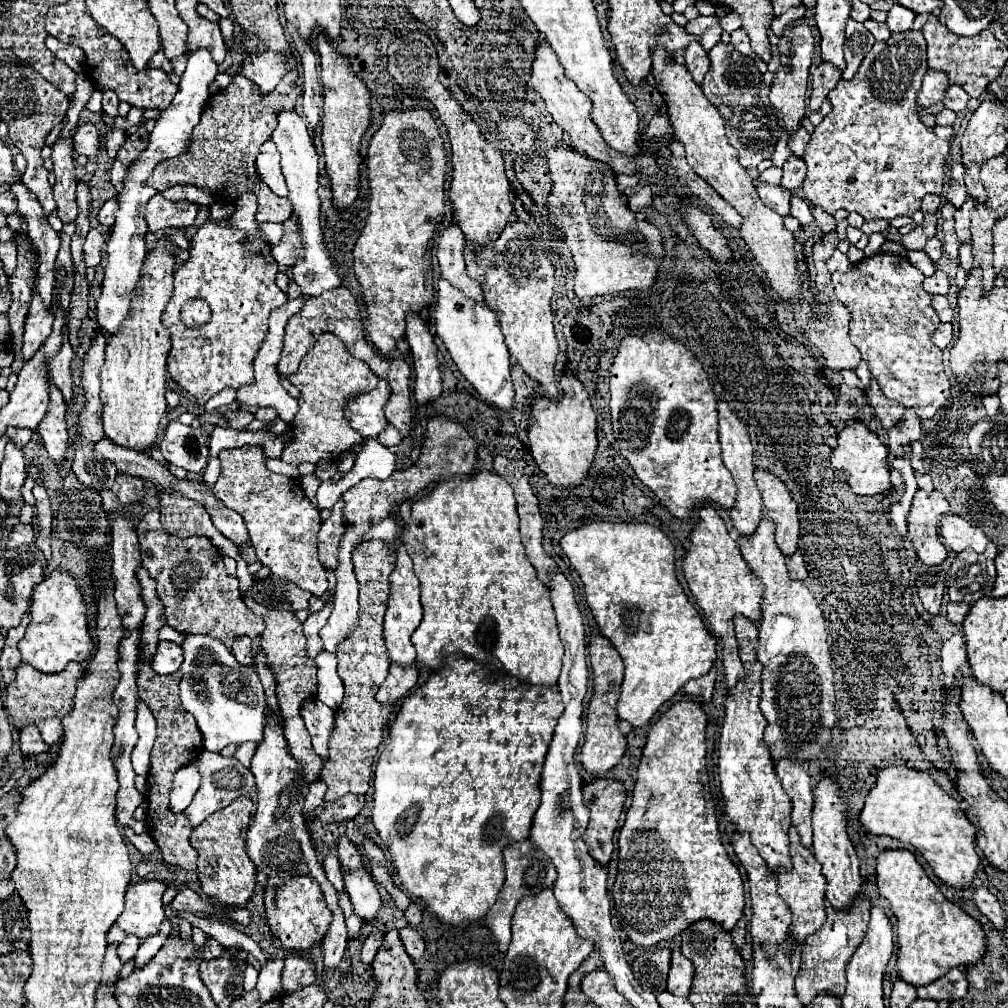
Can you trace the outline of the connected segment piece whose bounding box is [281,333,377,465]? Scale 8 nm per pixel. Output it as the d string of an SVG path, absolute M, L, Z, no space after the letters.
M333 333L319 335L317 343L303 357L297 373L291 375L289 381L301 391L301 397L299 397L299 413L291 423L295 439L285 447L281 461L291 465L299 465L303 461L317 463L321 459L331 461L363 441L363 437L349 427L343 407L345 401L355 393L359 395L375 389L377 375L369 369L367 363L355 359Z

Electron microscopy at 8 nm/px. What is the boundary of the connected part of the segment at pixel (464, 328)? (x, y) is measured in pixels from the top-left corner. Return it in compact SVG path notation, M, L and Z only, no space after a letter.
M439 279L435 297L435 327L459 373L477 389L477 393L487 403L503 411L513 411L515 391L509 375L509 349L505 345L499 319L489 309L489 305L485 301L479 303L465 297L465 293L457 291L449 281Z

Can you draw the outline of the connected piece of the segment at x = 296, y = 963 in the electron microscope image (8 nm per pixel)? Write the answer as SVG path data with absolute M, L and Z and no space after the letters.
M289 955L283 971L283 991L293 993L303 985L315 983L315 963L301 955Z

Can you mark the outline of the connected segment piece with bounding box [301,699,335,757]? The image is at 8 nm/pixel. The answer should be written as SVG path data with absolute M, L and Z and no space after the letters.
M311 699L311 701L307 701L307 703L303 705L301 715L303 715L305 727L307 727L309 735L311 735L313 749L315 749L315 753L321 757L323 751L327 751L327 745L323 743L323 735L325 735L325 733L331 735L333 721L335 721L335 711L333 711L333 709L327 709L327 705L323 705L321 701Z

